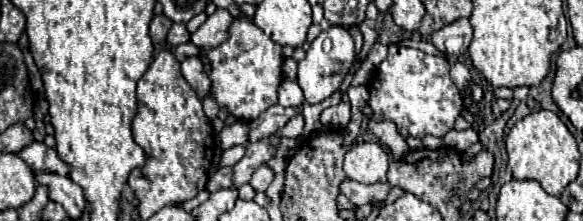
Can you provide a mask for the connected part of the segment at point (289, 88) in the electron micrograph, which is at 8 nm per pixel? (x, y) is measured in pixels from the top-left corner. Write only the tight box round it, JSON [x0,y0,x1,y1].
[278,80,304,108]

